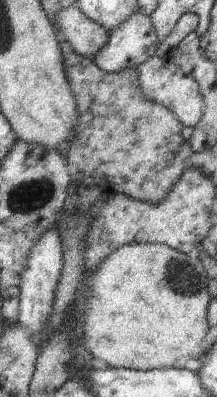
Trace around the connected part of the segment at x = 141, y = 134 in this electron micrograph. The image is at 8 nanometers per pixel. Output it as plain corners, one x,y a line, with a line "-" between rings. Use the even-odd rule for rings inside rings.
56,30
56,34
60,42
69,90
78,114
75,136
66,143
69,145
65,153
68,165
82,175
104,177
111,191
117,194
152,205
161,202
179,180
185,169
185,161
192,153
189,143
180,135
183,126
169,109
142,97
137,90
139,83
135,69
126,68
119,72
102,71
92,59
77,54
69,41
62,38
60,30

